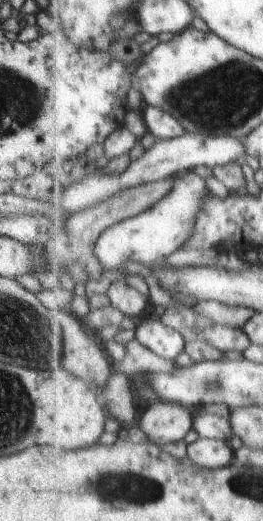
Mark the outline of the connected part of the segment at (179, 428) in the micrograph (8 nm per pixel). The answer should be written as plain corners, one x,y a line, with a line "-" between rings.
157,400
145,409
139,425
149,441
162,446
185,439
189,429
194,427
194,421
189,407

